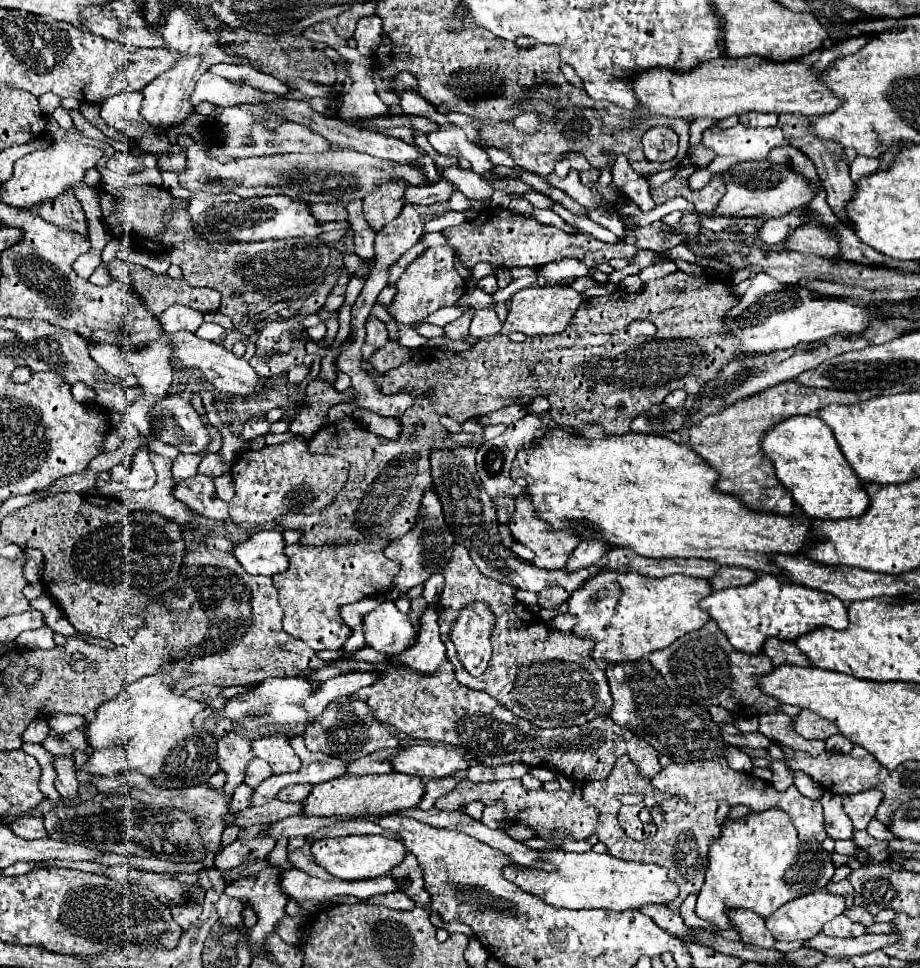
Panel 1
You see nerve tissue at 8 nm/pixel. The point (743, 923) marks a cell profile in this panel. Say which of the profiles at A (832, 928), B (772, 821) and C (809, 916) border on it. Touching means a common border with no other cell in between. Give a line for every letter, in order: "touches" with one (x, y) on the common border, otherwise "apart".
A: apart
B: touches (742, 909)
C: touches (770, 931)

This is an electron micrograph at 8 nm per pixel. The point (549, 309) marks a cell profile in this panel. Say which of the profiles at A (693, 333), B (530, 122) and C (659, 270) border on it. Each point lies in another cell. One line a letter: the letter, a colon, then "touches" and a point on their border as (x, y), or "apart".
A: touches (560, 331)
B: apart
C: apart

